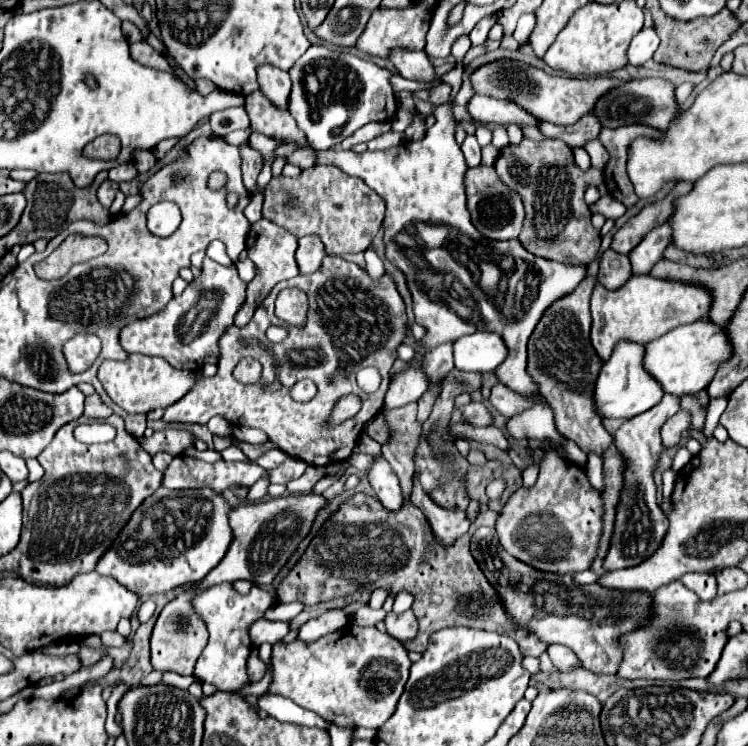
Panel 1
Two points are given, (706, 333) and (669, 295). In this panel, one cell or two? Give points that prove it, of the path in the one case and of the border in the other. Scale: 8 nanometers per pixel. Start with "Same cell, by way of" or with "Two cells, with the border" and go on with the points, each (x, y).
Two cells, with the border (644, 345), (664, 336), (673, 328), (677, 328), (677, 326), (692, 324), (705, 317)

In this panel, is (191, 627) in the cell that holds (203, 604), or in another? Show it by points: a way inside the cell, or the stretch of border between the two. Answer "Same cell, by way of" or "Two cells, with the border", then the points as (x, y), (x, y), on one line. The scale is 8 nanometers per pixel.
Two cells, with the border (209, 637), (205, 623), (202, 623), (202, 620), (198, 619), (198, 616), (194, 615), (194, 612), (190, 609), (190, 597), (193, 597), (196, 591)

